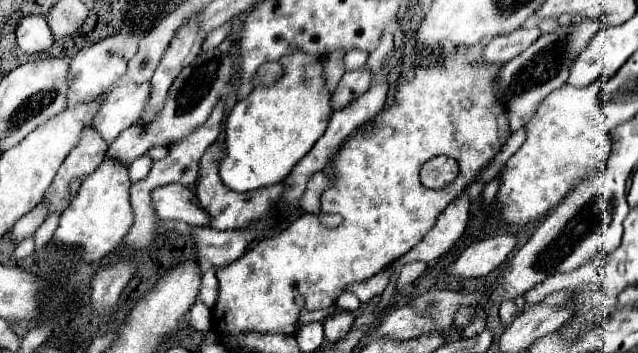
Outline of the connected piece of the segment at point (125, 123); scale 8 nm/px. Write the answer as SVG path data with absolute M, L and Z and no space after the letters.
M118 83L102 97L100 109L94 115L94 125L110 143L122 129L128 129L144 111L150 95L150 83Z

